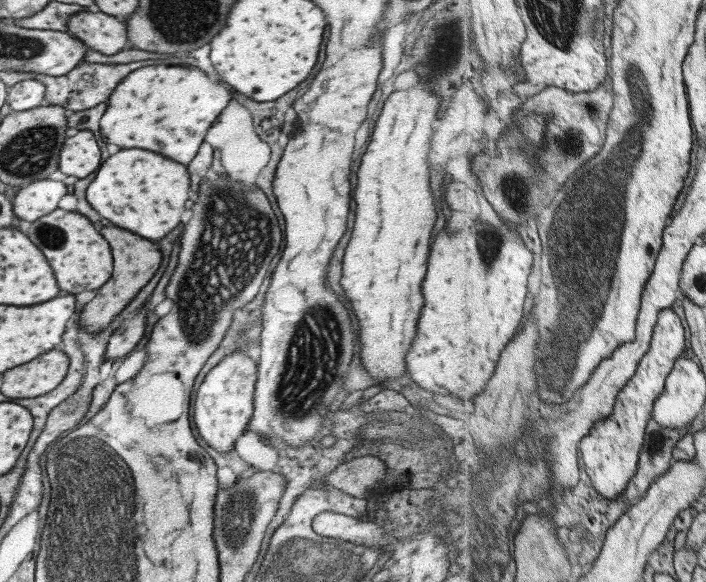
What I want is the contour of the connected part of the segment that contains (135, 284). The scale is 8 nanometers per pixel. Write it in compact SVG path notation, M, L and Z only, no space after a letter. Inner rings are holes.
M102 226L102 236L108 240L112 248L113 273L106 284L103 284L98 293L82 309L78 326L88 332L97 333L105 329L112 319L144 288L148 281L159 275L162 264L162 251L155 241L136 236L118 226Z

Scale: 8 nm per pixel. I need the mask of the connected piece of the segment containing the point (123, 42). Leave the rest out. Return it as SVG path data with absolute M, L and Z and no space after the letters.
M86 8L70 15L66 24L68 33L104 55L111 56L129 47L124 18Z

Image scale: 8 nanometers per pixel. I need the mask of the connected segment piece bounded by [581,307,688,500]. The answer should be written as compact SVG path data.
M667 307L665 311L661 312L661 318L653 338L653 347L641 362L637 375L627 384L625 390L621 392L614 415L598 421L593 432L583 440L581 453L583 454L586 470L588 470L588 475L594 487L606 498L612 500L620 498L621 495L624 496L625 492L629 490L630 483L638 475L643 448L646 444L646 436L649 432L649 422L653 420L657 401L664 394L669 376L675 371L677 363L683 357L682 354L686 352L686 348L688 348L686 326L684 326L682 318L678 316L678 312L673 310L672 307Z

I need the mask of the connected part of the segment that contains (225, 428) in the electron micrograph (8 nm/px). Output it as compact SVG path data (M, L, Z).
M237 350L206 373L194 400L194 426L200 438L218 452L230 452L237 438L245 434L254 410L254 391L258 369L246 352Z

